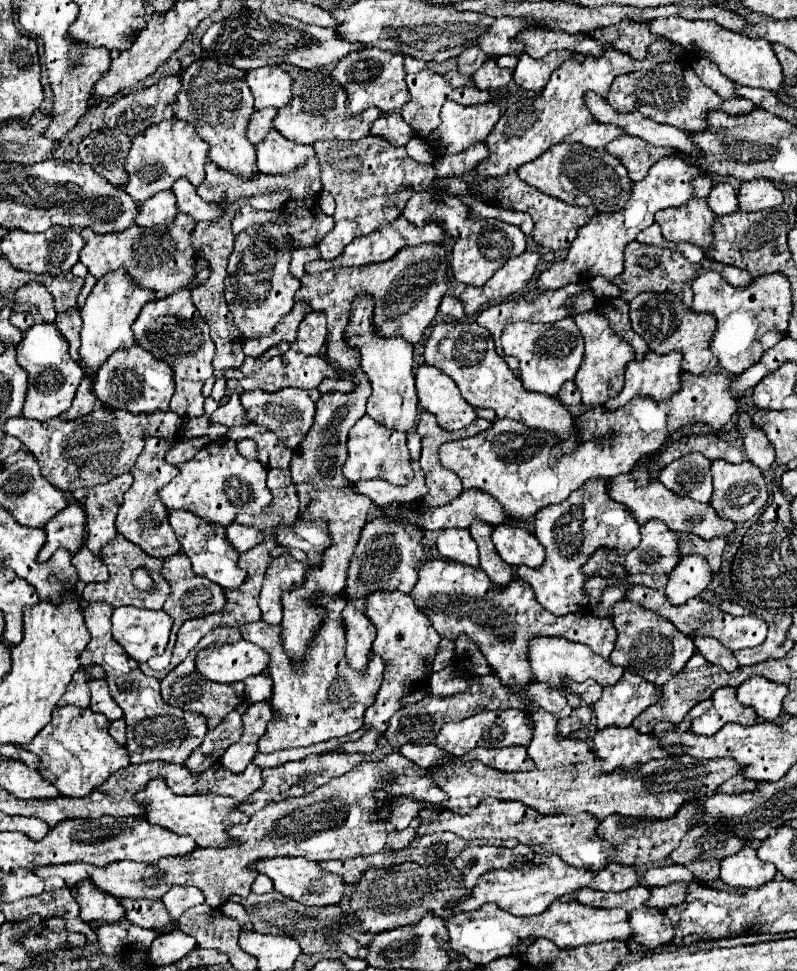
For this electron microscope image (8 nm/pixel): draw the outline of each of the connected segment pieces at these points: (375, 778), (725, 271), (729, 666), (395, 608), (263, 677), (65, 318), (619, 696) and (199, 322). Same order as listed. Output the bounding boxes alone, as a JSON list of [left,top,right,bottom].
[[37,752,453,906],[701,260,751,286],[693,636,739,672],[343,592,441,754],[245,674,273,704],[55,312,81,362],[593,668,659,730],[133,288,215,418]]

